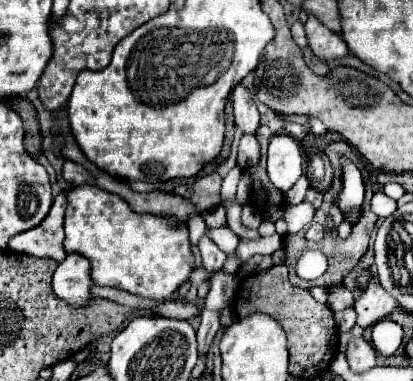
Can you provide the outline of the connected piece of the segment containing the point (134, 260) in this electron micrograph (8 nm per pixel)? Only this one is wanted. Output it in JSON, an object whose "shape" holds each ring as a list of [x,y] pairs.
{"shape":[[[75,186],[69,192],[69,206],[65,212],[65,250],[79,252],[91,262],[91,280],[97,286],[111,286],[131,292],[149,300],[167,300],[175,290],[191,278],[195,256],[191,252],[187,224],[175,222],[173,216],[155,216],[133,212],[131,206],[115,196],[99,190],[95,186]]]}

